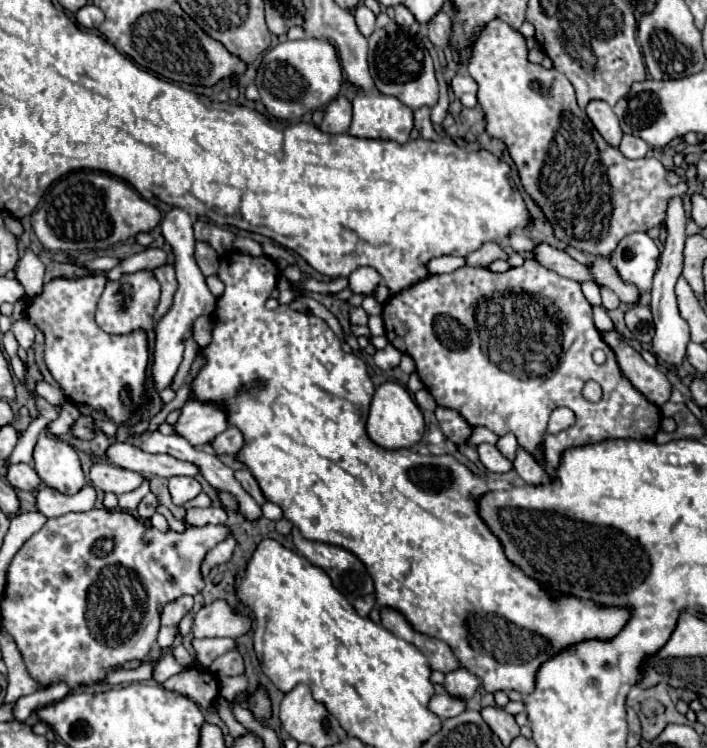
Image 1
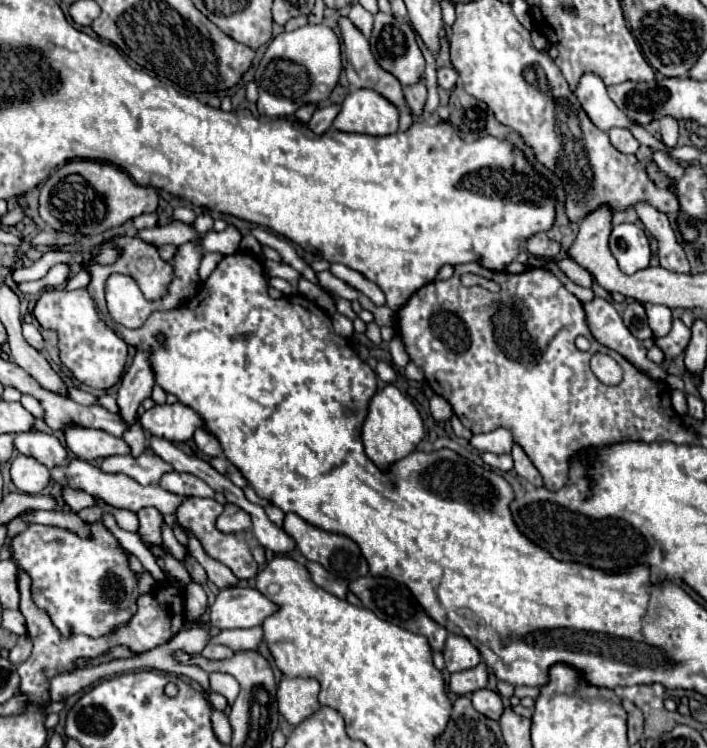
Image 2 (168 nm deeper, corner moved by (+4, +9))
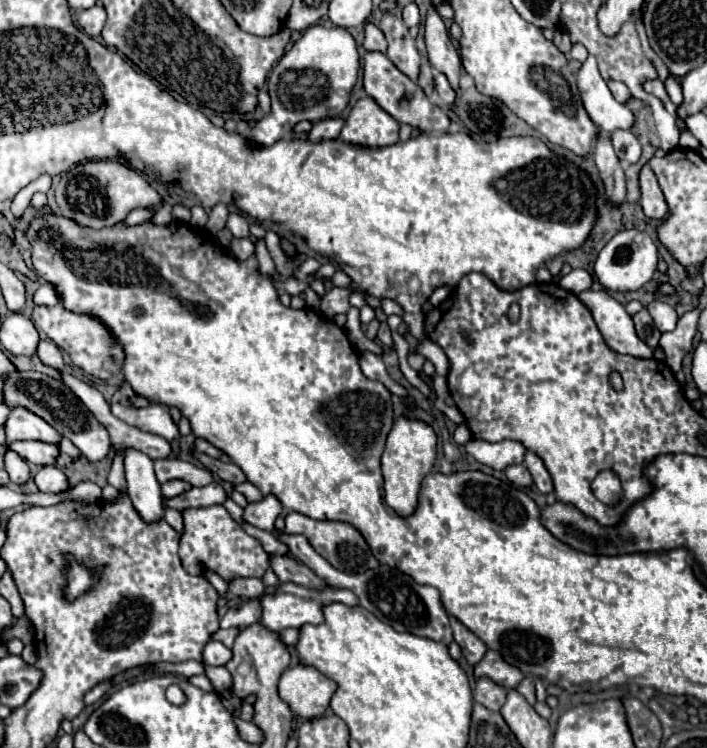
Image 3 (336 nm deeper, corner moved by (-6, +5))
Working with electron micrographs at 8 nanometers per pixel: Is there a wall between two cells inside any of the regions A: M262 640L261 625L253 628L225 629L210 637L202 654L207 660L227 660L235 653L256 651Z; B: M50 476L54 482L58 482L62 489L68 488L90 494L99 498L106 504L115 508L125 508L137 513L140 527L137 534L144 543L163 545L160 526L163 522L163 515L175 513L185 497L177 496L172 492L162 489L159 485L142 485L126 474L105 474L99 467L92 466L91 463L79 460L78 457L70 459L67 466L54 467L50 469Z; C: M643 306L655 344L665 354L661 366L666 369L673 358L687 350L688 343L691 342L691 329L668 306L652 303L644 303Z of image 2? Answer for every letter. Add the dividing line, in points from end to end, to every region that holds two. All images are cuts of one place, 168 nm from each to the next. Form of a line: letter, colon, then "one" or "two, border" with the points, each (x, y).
A: two, border (208, 643), (227, 645), (235, 652)
B: two, border (137, 513), (142, 507), (152, 506), (163, 514)
C: two, border (674, 314), (668, 333), (655, 339)

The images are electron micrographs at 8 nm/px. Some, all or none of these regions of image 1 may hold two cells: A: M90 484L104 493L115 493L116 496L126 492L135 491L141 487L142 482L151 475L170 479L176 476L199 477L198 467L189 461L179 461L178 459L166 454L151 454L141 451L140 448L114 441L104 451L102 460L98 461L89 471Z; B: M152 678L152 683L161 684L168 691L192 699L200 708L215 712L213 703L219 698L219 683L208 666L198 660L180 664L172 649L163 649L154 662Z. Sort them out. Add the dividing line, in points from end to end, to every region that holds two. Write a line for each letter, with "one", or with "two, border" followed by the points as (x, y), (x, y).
A: two, border (101, 460), (140, 472), (146, 477)
B: two, border (207, 669), (193, 667), (180, 671), (172, 674), (163, 684)

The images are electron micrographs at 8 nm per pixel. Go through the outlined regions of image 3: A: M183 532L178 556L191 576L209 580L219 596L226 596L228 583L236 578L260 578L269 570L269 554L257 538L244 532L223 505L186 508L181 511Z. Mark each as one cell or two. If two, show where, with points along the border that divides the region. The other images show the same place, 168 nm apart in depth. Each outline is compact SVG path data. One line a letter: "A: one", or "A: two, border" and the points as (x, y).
A: two, border (205, 576), (210, 571), (216, 573), (227, 583)

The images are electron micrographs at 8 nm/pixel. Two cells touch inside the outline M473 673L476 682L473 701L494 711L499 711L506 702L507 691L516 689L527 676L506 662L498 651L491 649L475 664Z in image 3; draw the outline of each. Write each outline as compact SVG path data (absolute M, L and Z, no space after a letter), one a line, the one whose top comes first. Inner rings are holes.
M487 650L482 660L475 664L473 671L475 679L487 677L493 682L497 682L500 686L504 686L506 691L516 689L523 678L527 676L515 666L511 666L506 662L502 655L496 650Z
M487 677L477 678L475 682L473 701L490 710L499 711L506 702L506 688Z

